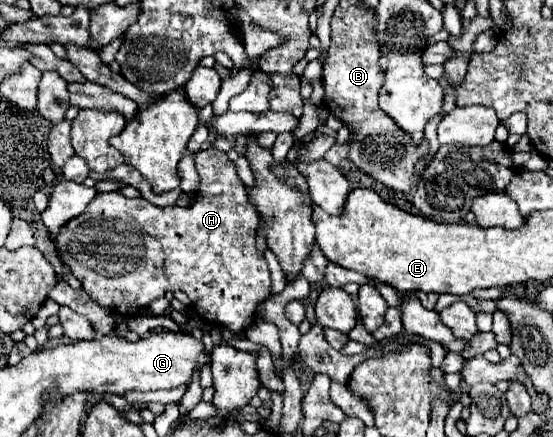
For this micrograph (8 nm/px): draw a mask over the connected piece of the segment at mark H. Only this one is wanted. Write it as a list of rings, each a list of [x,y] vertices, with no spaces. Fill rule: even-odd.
[[[212,147],[204,149],[204,151],[198,151],[198,153],[194,153],[194,165],[196,165],[196,171],[200,175],[200,187],[198,187],[194,203],[190,207],[156,207],[156,205],[152,205],[150,201],[146,201],[142,197],[128,199],[118,191],[98,193],[96,199],[92,199],[92,203],[88,205],[88,211],[84,211],[84,215],[78,215],[76,219],[72,219],[72,223],[68,223],[68,227],[64,227],[64,231],[56,237],[56,247],[58,247],[62,263],[72,269],[72,273],[82,283],[82,287],[92,295],[92,299],[96,299],[104,307],[112,307],[112,311],[116,315],[120,315],[122,319],[134,317],[138,311],[148,307],[154,299],[164,297],[166,291],[184,291],[186,295],[194,295],[194,309],[206,323],[224,325],[226,329],[238,333],[238,331],[246,329],[246,325],[252,317],[252,309],[256,309],[260,301],[270,297],[268,265],[266,265],[266,259],[256,249],[256,227],[260,225],[260,219],[256,219],[256,211],[252,211],[252,205],[248,203],[248,191],[246,191],[244,183],[238,179],[236,167],[232,165],[232,161],[228,159],[226,153],[222,153],[218,149],[212,149]]]

